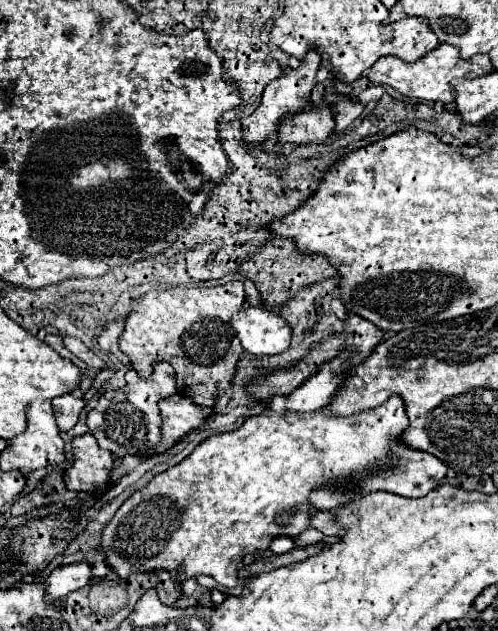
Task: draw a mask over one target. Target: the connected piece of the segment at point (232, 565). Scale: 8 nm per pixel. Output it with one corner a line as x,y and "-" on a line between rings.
394,395
392,399
388,399
384,405
372,409
372,411
364,411
352,417
336,417
326,409
318,409
318,411
308,411
308,413
292,413
292,411
282,411
276,413
272,409
264,409
260,415
252,415
248,417
242,427
238,427
236,431
226,431
226,433
218,433
218,435
210,435
208,439
204,439
200,445
194,447
194,451
178,465
158,473
146,487
138,489
130,499
124,501
124,505
118,509
118,513
114,515
114,519
104,527
102,531
102,543
100,549
106,553
106,563
112,567
112,571
116,571
120,577
128,577
128,573
136,573
136,571
148,571
148,569
156,569
156,571
170,571
172,575
180,571
180,581
188,579
188,577
198,577
198,575
212,575
220,585
224,587
234,587
238,583
238,565
242,563
244,555
254,553
254,551
266,551
270,541
278,535
288,535
288,537
298,537
300,533
304,533
306,529
310,529
310,493
316,491
318,487
326,487
326,485
336,485
336,483
346,483
350,487
354,487
356,495
354,499
360,499
362,495
370,493
370,491
388,491
388,493
396,493
402,497
424,497
426,493
430,493
432,489
436,489
440,485
440,481
446,477
448,467
434,457
432,453
420,451
420,449
412,449
402,441
402,433
408,427
408,417
406,417
406,409
404,409
404,401
400,395

